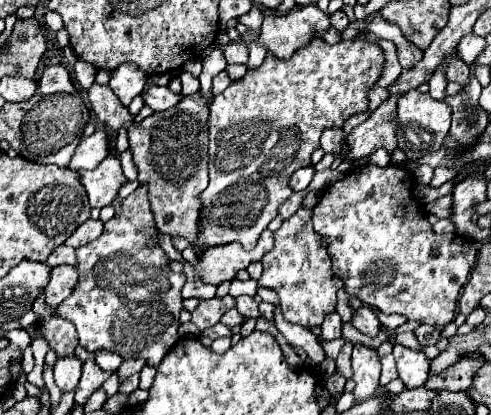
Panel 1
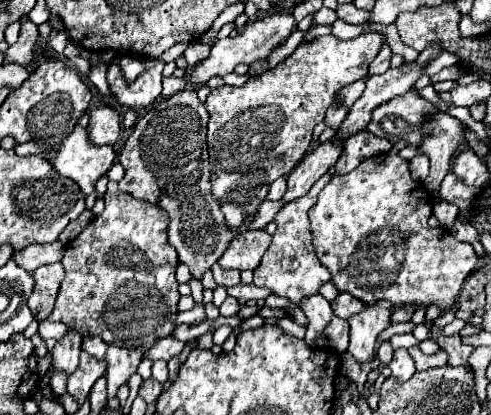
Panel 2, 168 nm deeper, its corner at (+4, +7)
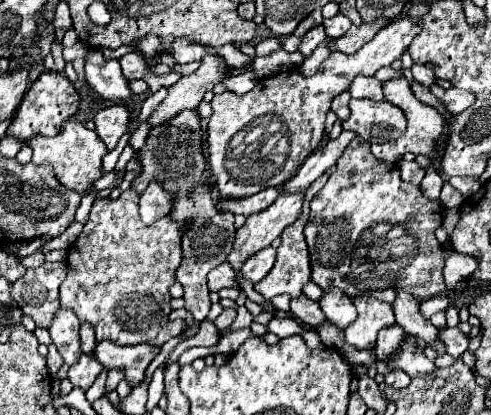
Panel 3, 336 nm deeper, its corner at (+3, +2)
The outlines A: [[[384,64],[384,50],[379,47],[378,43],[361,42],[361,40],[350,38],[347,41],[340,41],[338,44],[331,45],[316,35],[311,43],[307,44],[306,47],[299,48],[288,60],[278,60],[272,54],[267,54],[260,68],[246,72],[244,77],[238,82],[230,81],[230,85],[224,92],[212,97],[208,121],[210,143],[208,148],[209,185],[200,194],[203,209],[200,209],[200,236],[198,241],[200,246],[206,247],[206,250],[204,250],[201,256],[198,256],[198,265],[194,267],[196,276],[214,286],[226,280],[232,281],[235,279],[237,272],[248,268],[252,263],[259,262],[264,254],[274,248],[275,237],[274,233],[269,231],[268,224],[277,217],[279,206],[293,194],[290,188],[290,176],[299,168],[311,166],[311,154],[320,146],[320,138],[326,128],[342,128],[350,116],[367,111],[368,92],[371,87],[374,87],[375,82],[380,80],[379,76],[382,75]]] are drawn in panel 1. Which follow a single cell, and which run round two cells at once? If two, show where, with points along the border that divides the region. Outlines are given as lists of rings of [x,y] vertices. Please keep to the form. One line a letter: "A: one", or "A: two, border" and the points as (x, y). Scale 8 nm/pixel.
A: two, border (267, 229), (261, 233), (255, 246), (249, 250), (237, 242), (206, 247)

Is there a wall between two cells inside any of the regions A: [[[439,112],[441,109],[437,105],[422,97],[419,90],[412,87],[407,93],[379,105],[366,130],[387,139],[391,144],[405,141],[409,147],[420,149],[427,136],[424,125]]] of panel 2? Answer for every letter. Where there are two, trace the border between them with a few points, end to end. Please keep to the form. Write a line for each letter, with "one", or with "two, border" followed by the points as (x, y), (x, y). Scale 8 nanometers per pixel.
A: one

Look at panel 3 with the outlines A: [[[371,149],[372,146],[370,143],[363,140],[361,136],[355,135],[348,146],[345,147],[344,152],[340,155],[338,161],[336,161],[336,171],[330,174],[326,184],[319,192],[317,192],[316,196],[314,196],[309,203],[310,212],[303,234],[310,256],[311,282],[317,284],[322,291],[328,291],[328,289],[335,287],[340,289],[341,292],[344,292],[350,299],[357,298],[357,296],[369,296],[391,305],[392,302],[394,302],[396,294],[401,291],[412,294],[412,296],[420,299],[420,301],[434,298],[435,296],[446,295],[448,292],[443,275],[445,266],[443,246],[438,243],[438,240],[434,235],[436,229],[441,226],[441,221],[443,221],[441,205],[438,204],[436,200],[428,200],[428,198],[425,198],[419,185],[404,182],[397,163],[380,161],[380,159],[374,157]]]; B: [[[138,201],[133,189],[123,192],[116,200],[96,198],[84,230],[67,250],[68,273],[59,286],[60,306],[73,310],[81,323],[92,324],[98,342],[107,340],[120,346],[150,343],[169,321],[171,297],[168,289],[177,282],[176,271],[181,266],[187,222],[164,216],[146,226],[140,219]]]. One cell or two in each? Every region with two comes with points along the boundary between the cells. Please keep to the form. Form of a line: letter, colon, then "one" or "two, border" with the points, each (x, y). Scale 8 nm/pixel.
A: one
B: one

